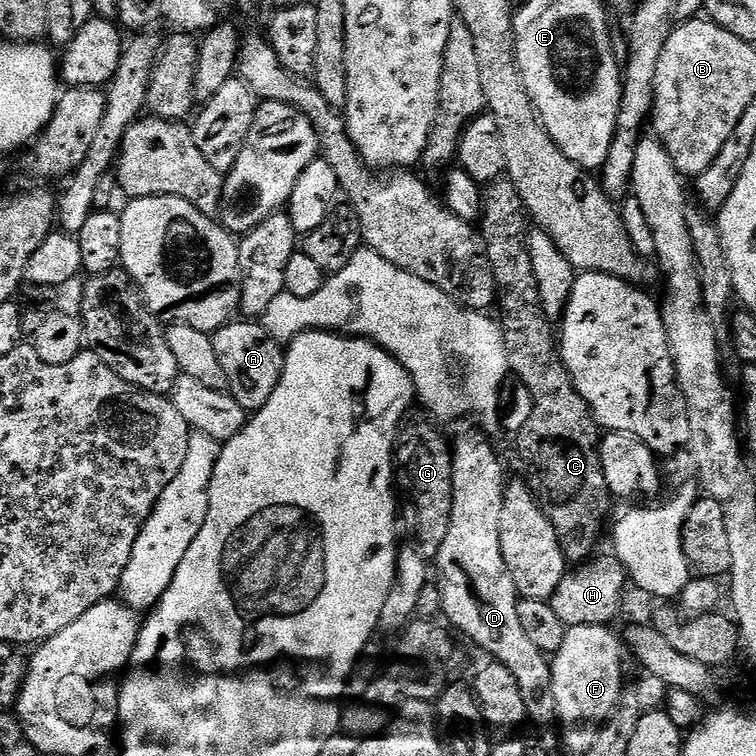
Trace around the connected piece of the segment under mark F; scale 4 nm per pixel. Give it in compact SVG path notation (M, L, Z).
M580 625L569 628L566 642L562 642L562 646L550 660L556 714L559 723L565 724L564 744L572 752L587 754L598 729L612 717L625 691L625 649L622 647L621 637L617 633L615 636L612 630L605 625Z

